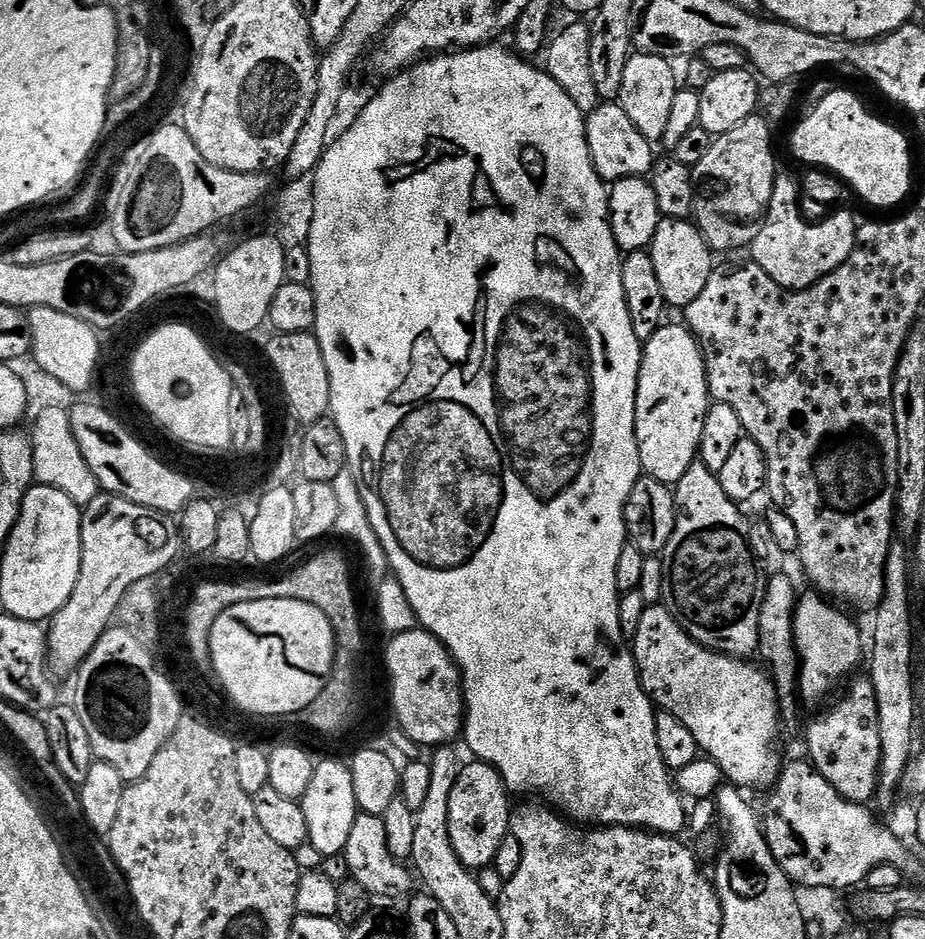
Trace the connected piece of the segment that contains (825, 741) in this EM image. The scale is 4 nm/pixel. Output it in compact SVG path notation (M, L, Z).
M853 679L847 685L844 697L829 712L824 712L812 725L808 724L806 735L809 744L808 760L842 794L847 800L859 804L868 804L875 797L876 788L880 785L880 735L878 734L878 702L875 698L871 679Z

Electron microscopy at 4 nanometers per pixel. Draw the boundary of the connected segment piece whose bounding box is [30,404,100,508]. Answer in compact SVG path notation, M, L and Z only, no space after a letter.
M65 406L42 407L30 431L32 457L35 460L35 481L62 490L75 504L81 508L88 505L100 493L97 479L82 456L81 447L74 438L73 427L70 426L69 409Z

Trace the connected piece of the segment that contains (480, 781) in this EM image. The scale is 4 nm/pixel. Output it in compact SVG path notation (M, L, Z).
M486 761L465 763L450 792L449 827L451 845L464 865L473 870L495 863L499 847L511 831L509 789L500 771Z

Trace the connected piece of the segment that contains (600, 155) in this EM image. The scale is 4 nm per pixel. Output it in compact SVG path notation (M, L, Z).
M601 102L592 113L586 116L584 125L594 170L605 182L644 178L653 171L658 159L657 153L652 153L653 141L647 140L642 130L638 130L638 126L630 122L626 110L622 110L618 102Z

